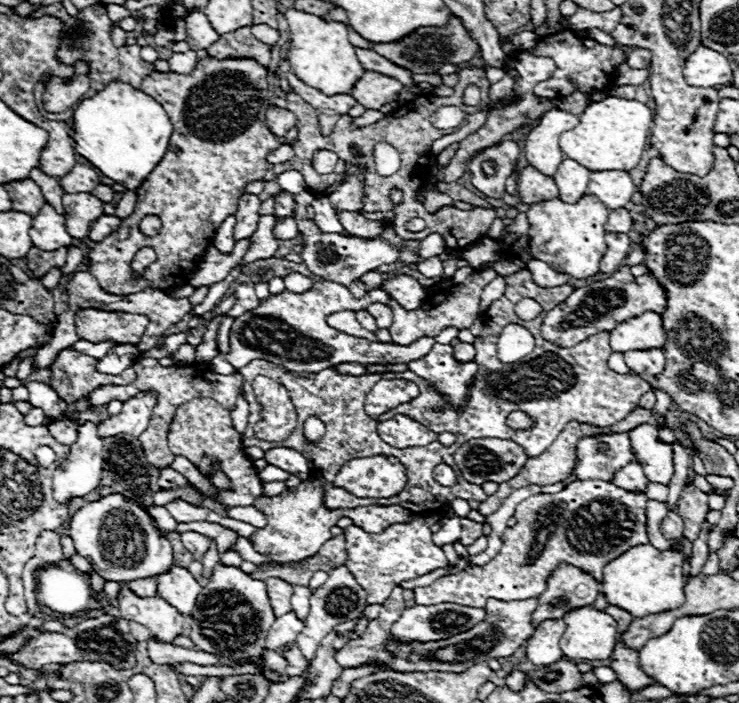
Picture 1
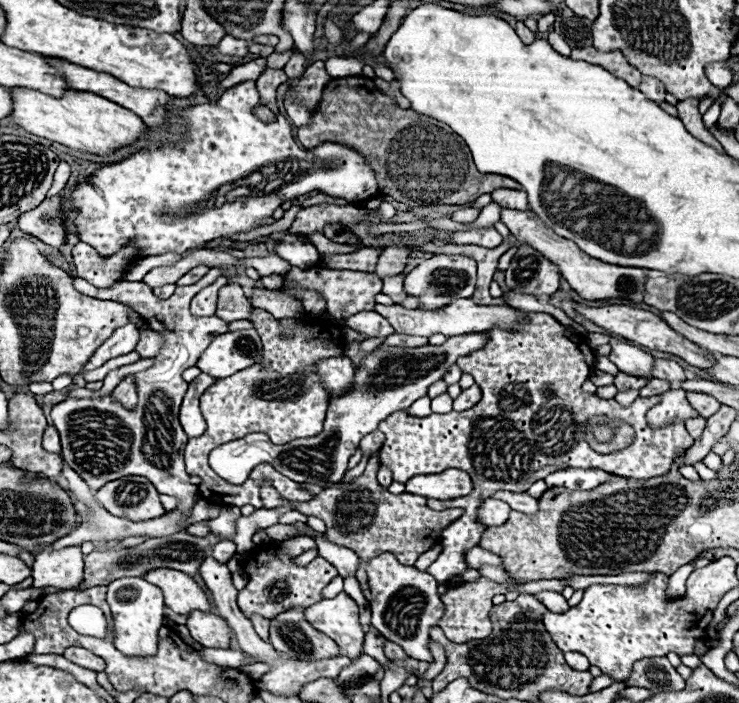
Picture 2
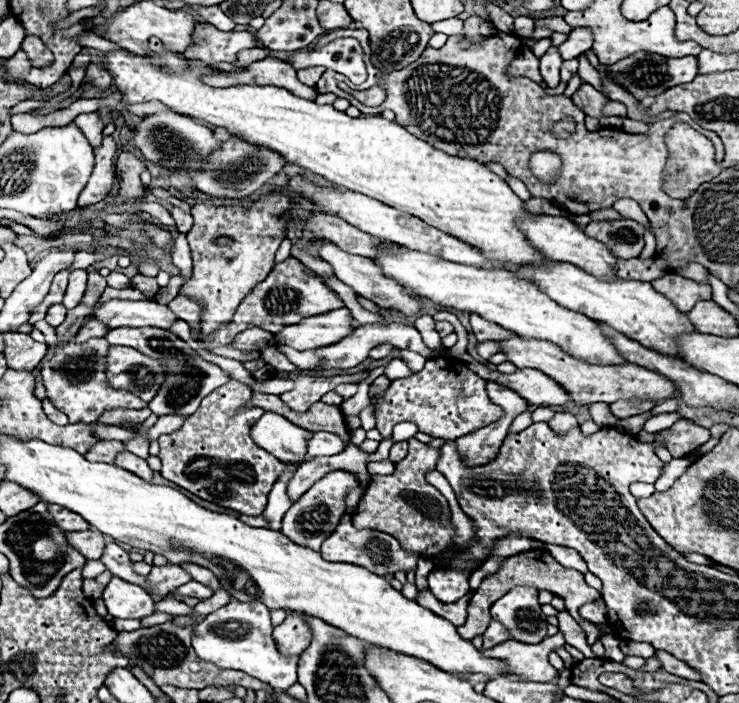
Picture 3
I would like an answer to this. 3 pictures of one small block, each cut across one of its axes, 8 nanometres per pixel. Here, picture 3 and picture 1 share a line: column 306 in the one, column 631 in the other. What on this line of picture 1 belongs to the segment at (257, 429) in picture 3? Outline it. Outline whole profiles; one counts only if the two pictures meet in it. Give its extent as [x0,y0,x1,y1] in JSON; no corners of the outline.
[628,424,674,486]

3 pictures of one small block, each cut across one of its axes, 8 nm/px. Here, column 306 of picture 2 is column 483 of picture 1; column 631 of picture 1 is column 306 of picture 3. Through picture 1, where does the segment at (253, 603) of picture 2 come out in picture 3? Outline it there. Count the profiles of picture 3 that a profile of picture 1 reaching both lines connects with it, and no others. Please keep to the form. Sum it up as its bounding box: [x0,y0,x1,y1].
[282,470,360,552]

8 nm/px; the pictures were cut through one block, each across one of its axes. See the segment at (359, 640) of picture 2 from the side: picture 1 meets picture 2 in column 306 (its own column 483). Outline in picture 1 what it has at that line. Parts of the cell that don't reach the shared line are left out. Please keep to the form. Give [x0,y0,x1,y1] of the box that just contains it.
[390,604,486,640]

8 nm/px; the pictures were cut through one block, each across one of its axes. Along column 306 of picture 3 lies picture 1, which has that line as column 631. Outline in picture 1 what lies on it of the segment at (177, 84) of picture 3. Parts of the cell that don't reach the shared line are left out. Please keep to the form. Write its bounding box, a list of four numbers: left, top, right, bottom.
[560,96,654,172]

